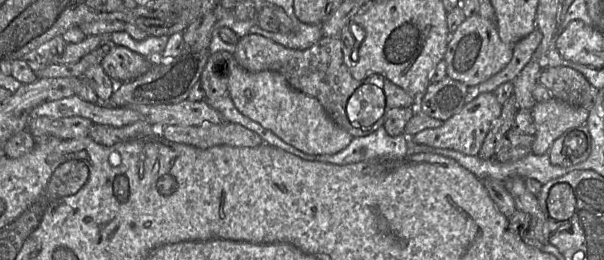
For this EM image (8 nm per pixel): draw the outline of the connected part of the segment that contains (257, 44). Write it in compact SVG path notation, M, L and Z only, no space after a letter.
M248 34L238 41L234 57L248 71L272 70L281 73L293 88L318 99L329 116L353 137L373 133L384 125L392 110L416 106L419 99L381 75L355 79L344 62L340 36L323 36L311 47L298 50L259 34Z

